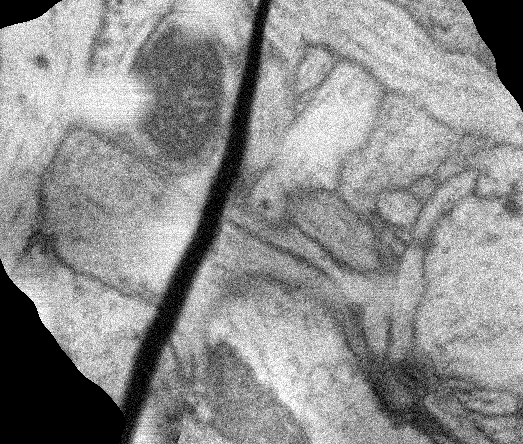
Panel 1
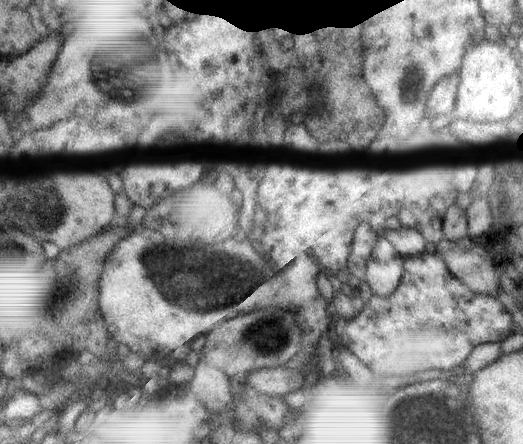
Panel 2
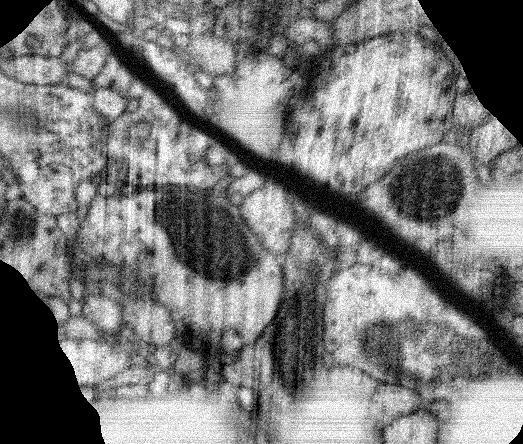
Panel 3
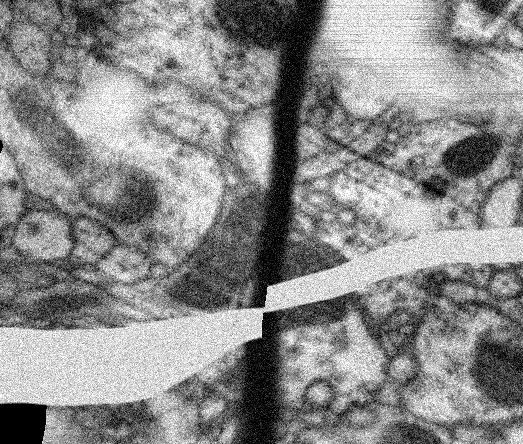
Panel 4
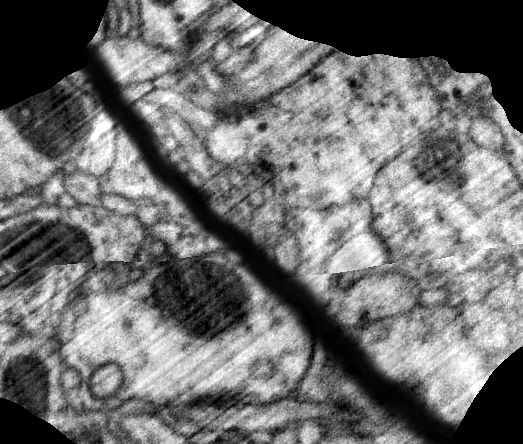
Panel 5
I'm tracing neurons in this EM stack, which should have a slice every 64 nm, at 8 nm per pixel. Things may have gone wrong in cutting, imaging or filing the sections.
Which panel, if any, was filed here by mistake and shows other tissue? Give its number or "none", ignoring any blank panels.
1

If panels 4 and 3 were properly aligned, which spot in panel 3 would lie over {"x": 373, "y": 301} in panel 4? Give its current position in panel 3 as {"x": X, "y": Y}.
{"x": 150, "y": 172}

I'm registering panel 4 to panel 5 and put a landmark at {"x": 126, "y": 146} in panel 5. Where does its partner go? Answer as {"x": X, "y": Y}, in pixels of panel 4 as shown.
{"x": 472, "y": 200}

